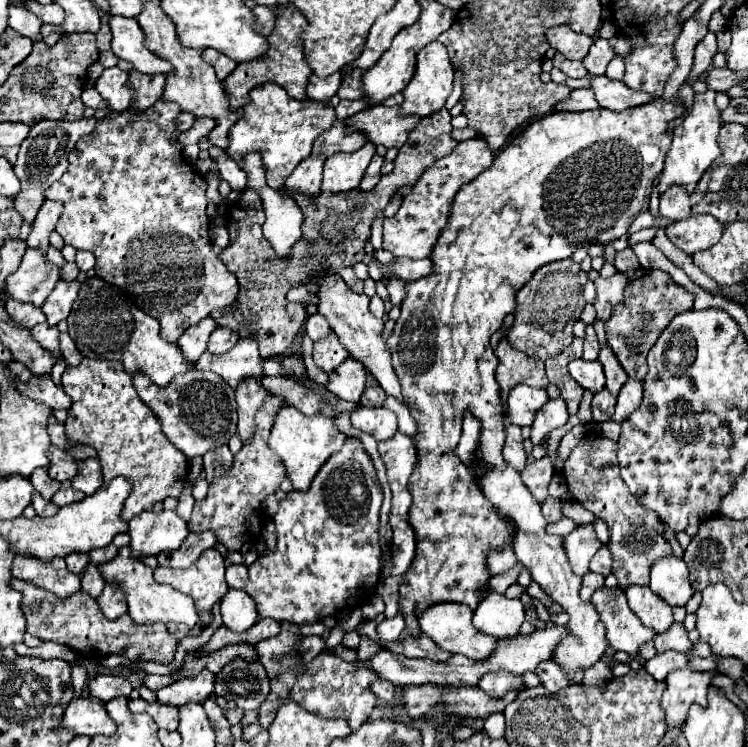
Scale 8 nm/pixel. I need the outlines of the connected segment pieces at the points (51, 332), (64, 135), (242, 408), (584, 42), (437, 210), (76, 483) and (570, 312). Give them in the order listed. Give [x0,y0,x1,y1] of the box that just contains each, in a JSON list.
[[31,322,61,359],[15,118,95,224],[235,380,269,442],[547,26,593,60],[383,138,495,260],[71,458,103,494],[505,258,587,360]]

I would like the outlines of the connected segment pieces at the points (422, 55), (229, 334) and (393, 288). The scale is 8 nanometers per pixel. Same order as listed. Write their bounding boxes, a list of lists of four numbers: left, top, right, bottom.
[[399,42,453,118],[209,328,239,354],[387,278,405,306]]

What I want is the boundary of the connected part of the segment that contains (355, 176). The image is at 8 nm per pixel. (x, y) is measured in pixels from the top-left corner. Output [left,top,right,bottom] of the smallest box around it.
[321,142,375,192]

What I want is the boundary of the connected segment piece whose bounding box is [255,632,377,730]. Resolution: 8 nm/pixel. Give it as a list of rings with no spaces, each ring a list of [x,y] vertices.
[[[281,632],[279,636],[261,642],[257,648],[259,660],[265,666],[271,682],[271,692],[265,698],[265,702],[259,706],[259,726],[263,730],[269,728],[277,708],[289,700],[297,702],[301,708],[305,708],[311,714],[323,716],[323,718],[343,718],[349,722],[351,730],[357,730],[361,724],[365,724],[375,708],[375,694],[369,690],[371,680],[377,678],[375,672],[367,668],[357,668],[353,662],[345,662],[339,656],[333,656],[329,652],[321,652],[317,658],[313,658],[305,668],[301,670],[301,658],[293,652],[295,642],[299,636],[293,636],[289,632]]]

